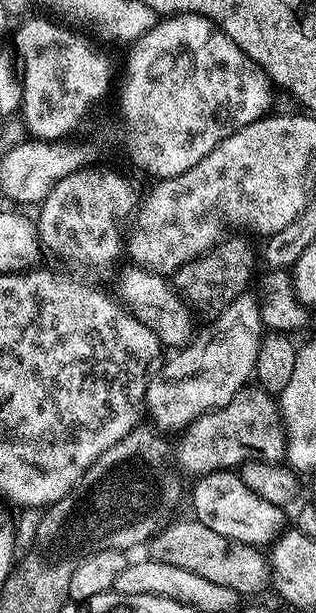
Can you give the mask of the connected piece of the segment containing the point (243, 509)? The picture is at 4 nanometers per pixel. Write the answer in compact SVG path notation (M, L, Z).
M216 470L200 475L193 486L193 510L196 521L207 524L207 528L227 536L231 540L246 542L249 546L268 547L277 541L286 529L286 511L280 506L255 496L247 484L243 484L240 473L233 470Z

